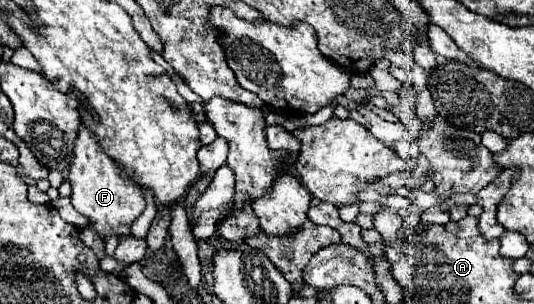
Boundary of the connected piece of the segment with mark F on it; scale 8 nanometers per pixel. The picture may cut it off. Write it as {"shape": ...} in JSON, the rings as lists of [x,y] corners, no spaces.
{"shape":[[[82,125],[78,139],[76,139],[76,147],[74,147],[74,163],[70,167],[70,175],[68,181],[72,185],[72,205],[74,209],[88,217],[90,227],[96,231],[96,235],[100,239],[106,239],[110,235],[124,239],[130,237],[132,231],[132,223],[140,217],[140,213],[146,207],[146,201],[140,193],[140,189],[132,189],[132,185],[128,185],[128,181],[120,181],[120,177],[116,177],[116,165],[112,165],[112,161],[108,161],[108,157],[104,157],[104,151],[100,149],[100,145],[96,145],[96,137],[92,137],[92,133]]]}

